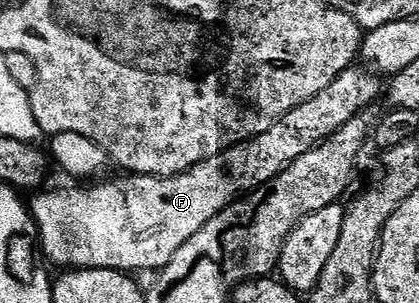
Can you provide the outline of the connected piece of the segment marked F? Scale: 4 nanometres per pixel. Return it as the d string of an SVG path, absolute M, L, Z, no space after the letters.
M358 67L344 69L320 94L312 94L308 102L300 102L300 106L288 110L264 134L175 176L122 174L119 180L95 188L35 191L28 207L41 255L58 270L111 268L127 274L158 272L216 214L276 178L300 154L308 154L308 150L323 144L336 130L348 126L354 116L363 115L377 96L383 95L384 84L378 81L381 79L373 71Z

